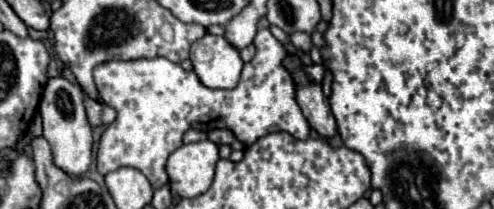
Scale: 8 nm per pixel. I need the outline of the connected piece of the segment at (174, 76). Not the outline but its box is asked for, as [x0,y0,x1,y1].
[94,28,308,188]

